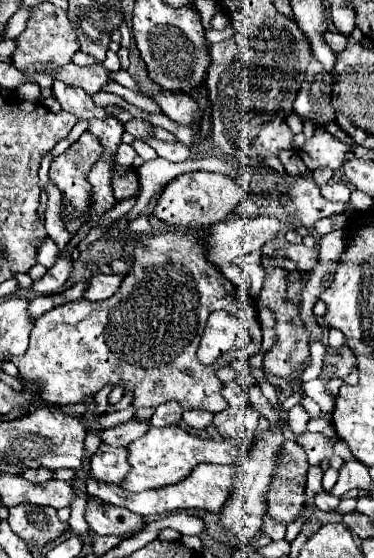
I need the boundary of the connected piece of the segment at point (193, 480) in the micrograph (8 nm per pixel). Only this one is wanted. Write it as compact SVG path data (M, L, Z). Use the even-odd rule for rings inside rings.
M198 464L194 468L194 472L174 484L174 486L164 486L160 490L144 490L138 494L130 494L128 490L122 490L122 484L112 484L112 482L98 482L98 478L94 478L90 472L84 474L84 484L86 484L86 492L90 496L96 496L108 504L114 506L122 506L128 508L136 514L144 514L144 516L152 516L152 514L164 514L164 512L174 512L174 510L206 510L206 512L220 512L220 508L226 502L226 496L230 492L230 484L232 484L232 476L234 472L238 472L238 466L220 466L220 464Z

